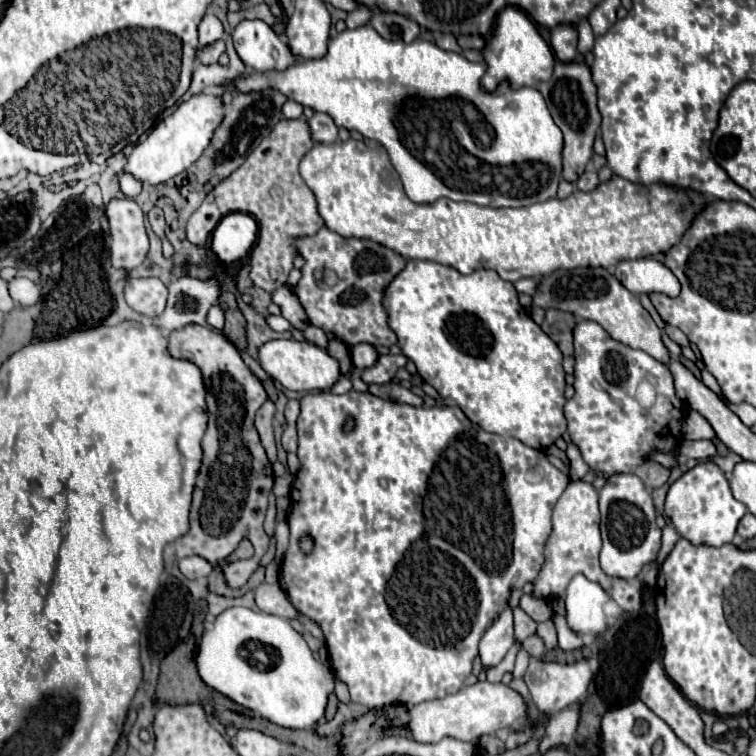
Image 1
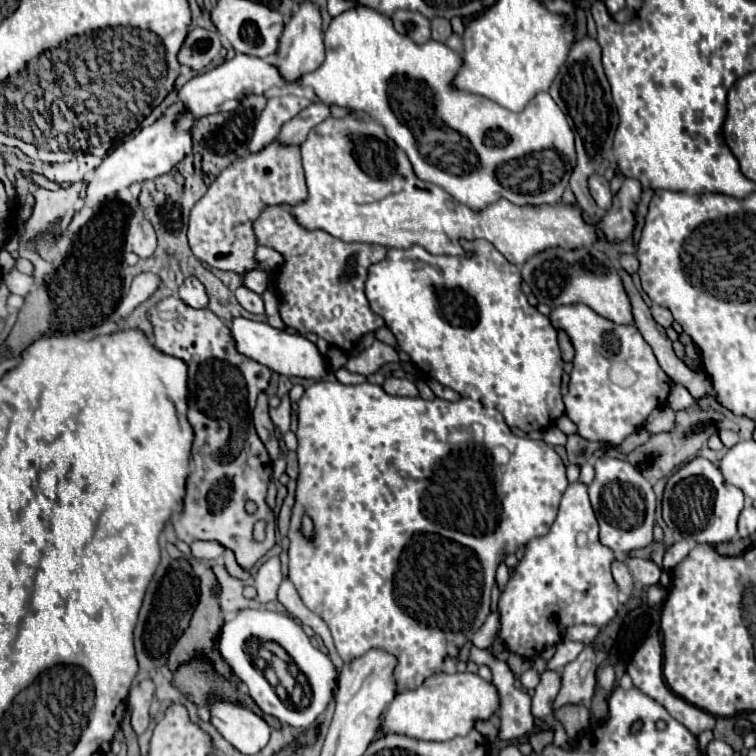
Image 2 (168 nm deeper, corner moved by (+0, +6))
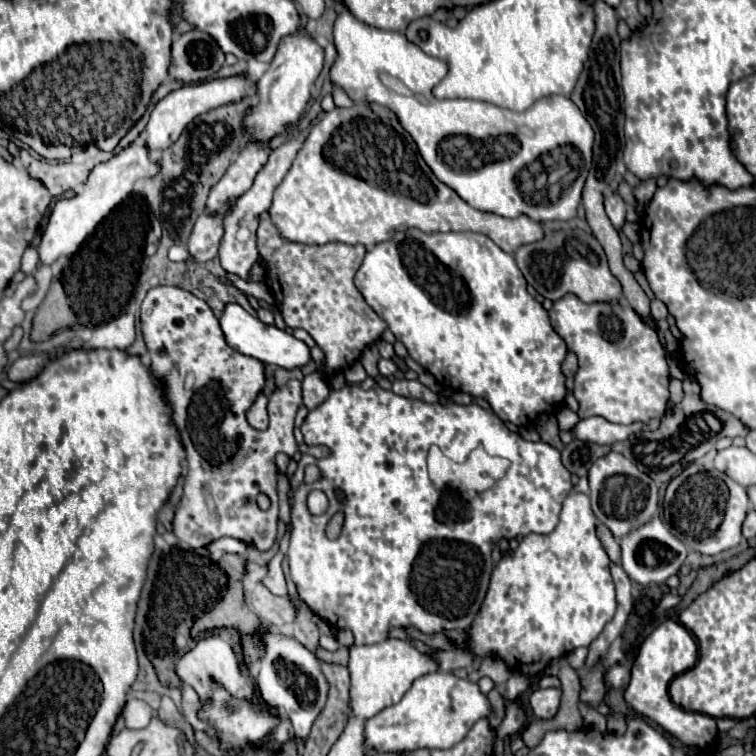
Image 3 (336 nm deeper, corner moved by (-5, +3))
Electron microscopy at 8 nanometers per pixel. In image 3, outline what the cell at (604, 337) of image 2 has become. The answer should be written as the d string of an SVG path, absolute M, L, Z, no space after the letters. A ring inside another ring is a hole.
M574 294L556 300L550 314L554 332L578 356L574 396L580 404L578 416L602 416L610 422L648 422L660 418L670 402L668 364L658 332L644 322L624 298L618 302L586 304Z

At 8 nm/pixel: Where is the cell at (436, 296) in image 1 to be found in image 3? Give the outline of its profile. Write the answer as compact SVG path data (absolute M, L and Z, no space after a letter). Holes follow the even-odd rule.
M408 228L404 232L396 232L390 240L376 244L372 250L366 252L362 266L356 270L354 274L354 284L360 290L360 294L364 296L364 300L368 302L368 306L388 324L388 328L394 332L394 336L408 348L408 354L422 366L426 368L440 386L458 386L462 392L468 392L476 398L484 398L488 400L488 404L492 406L492 410L496 412L496 416L504 422L512 422L516 426L532 426L536 422L536 418L544 412L556 412L564 406L564 396L566 396L566 388L564 388L564 374L560 370L560 364L566 356L566 344L564 340L552 330L550 326L550 318L548 312L544 310L544 306L528 294L526 290L526 280L520 272L520 268L516 266L516 260L512 254L504 252L502 248L498 248L488 236L478 234L478 232L432 232L426 234L418 228Z

